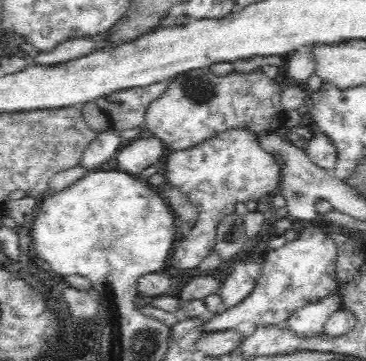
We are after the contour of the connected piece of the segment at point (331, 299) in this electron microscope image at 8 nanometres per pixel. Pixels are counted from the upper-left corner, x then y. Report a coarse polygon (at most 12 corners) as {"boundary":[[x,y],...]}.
{"boundary":[[338,294],[297,310],[287,328],[299,337],[321,336],[340,309]]}

